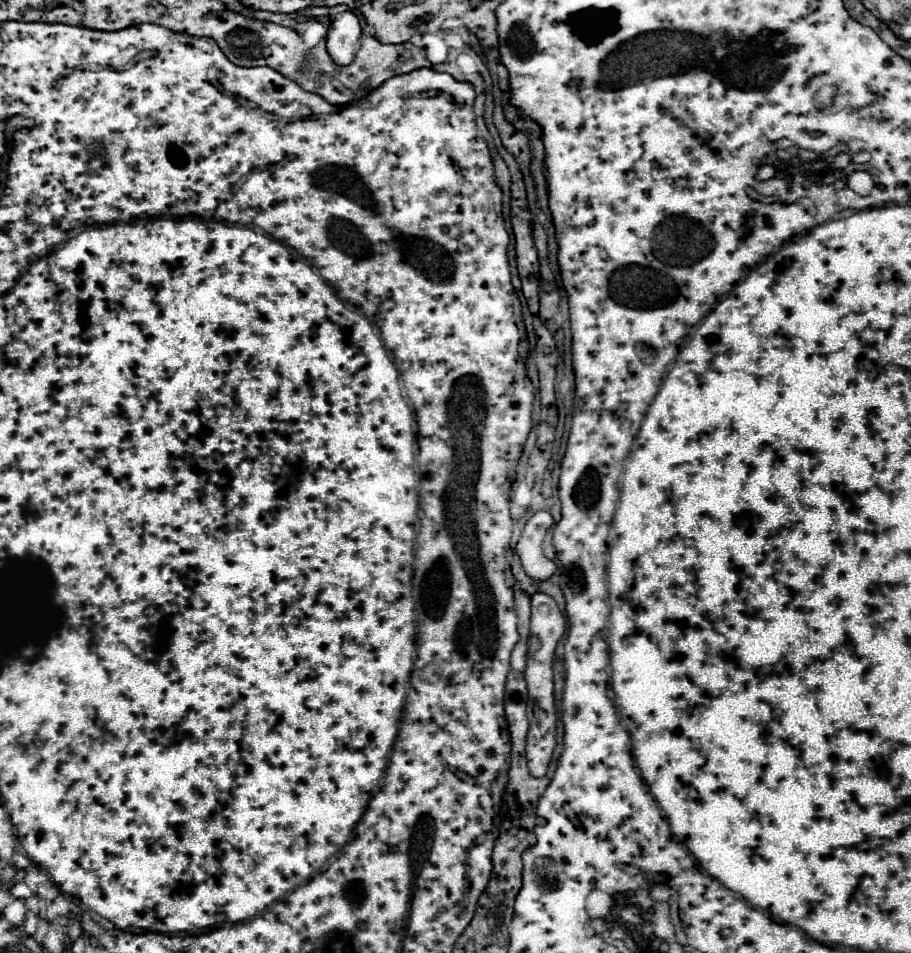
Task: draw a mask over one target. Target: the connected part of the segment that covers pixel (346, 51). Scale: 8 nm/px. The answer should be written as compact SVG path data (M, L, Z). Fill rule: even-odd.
M346 10L332 22L326 40L328 40L328 54L336 64L346 66L352 62L360 34L362 34L360 20L352 10Z

